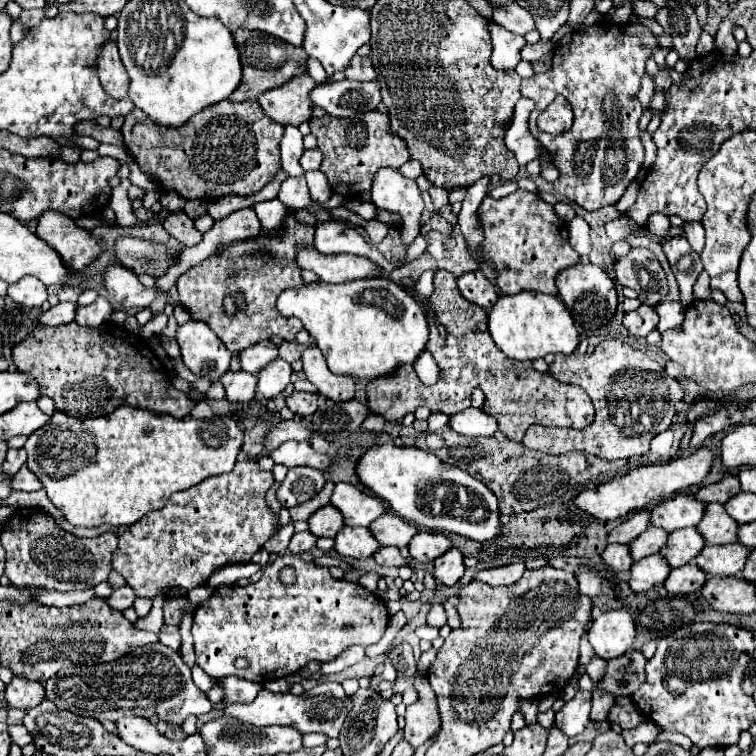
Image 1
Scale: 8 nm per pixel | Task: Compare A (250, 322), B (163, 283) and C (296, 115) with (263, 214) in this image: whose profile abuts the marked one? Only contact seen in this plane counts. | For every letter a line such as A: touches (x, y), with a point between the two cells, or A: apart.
A: touches (276, 230)
B: touches (257, 217)
C: apart

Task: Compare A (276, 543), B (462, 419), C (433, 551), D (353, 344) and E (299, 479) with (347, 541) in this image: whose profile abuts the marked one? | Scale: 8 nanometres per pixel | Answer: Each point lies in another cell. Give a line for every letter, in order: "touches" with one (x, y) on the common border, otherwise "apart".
A: apart
B: apart
C: apart
D: apart
E: apart

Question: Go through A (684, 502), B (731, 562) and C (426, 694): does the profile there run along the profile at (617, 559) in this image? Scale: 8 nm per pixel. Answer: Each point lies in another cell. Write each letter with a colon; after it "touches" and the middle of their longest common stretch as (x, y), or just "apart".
A: apart
B: apart
C: apart

